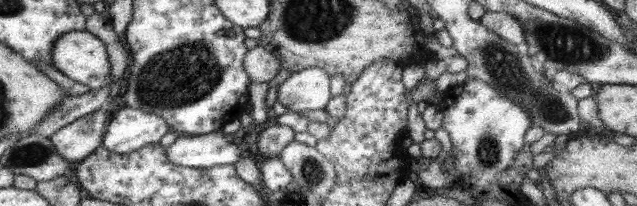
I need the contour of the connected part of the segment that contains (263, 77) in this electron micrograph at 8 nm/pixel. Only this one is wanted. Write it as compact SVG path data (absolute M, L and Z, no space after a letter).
M257 44L247 52L244 66L251 82L268 83L282 69L282 62L274 52Z

